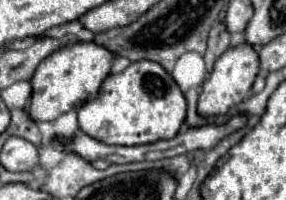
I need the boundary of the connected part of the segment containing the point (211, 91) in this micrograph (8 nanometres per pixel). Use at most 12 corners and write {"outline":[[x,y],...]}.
{"outline":[[226,50],[202,84],[198,114],[224,116],[248,98],[258,54]]}

